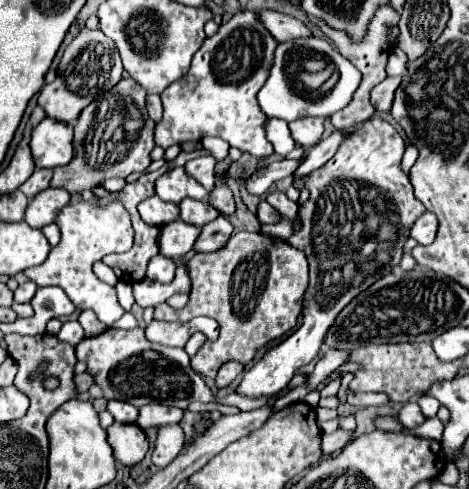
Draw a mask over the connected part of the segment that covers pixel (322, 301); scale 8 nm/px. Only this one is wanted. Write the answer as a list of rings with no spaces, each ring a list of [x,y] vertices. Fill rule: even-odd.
[[[371,118],[351,132],[325,166],[305,178],[293,180],[297,190],[307,188],[311,192],[309,202],[299,212],[303,228],[287,240],[303,250],[309,260],[309,292],[305,292],[303,298],[303,324],[243,374],[237,392],[257,398],[271,396],[285,388],[295,372],[319,354],[325,332],[333,326],[337,312],[401,262],[409,230],[425,212],[425,206],[413,196],[409,174],[401,168],[403,152],[405,140],[399,132],[387,120]],[[385,234],[389,236],[389,244],[395,244],[395,258],[383,258],[377,264],[377,258],[355,256],[363,250],[365,240],[371,236],[375,236],[375,240],[385,240],[377,238]]]

